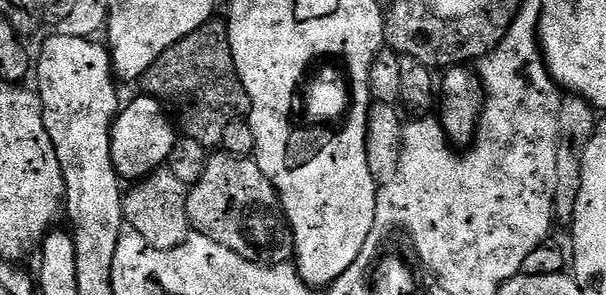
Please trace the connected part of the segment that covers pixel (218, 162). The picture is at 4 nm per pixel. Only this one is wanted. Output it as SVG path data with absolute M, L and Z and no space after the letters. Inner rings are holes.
M210 155L196 184L188 189L186 217L198 224L202 234L237 248L239 258L256 260L286 259L291 252L287 222L279 207L279 194L258 167L256 159Z

